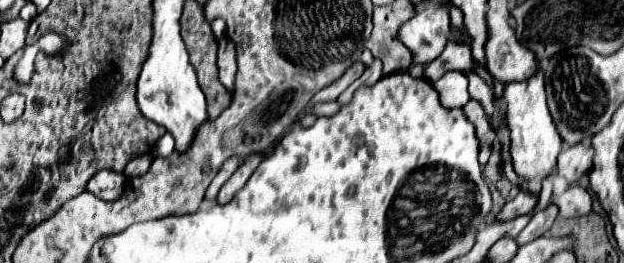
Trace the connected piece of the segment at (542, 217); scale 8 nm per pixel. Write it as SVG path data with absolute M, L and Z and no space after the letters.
M548 205L544 211L536 213L536 215L530 219L530 223L528 223L528 225L524 227L524 231L518 235L516 243L518 243L518 245L526 245L526 243L530 243L530 241L542 237L542 235L552 227L552 223L556 221L556 217L558 217L558 209L556 209L554 205Z

